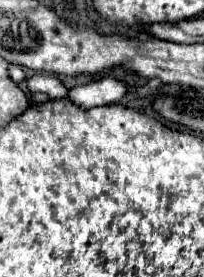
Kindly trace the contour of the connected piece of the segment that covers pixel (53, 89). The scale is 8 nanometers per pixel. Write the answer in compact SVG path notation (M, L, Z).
M32 74L32 76L28 76L26 84L28 84L30 92L44 92L44 94L48 94L50 100L56 100L56 98L60 100L60 98L66 98L66 94L68 94L66 86L52 74Z

